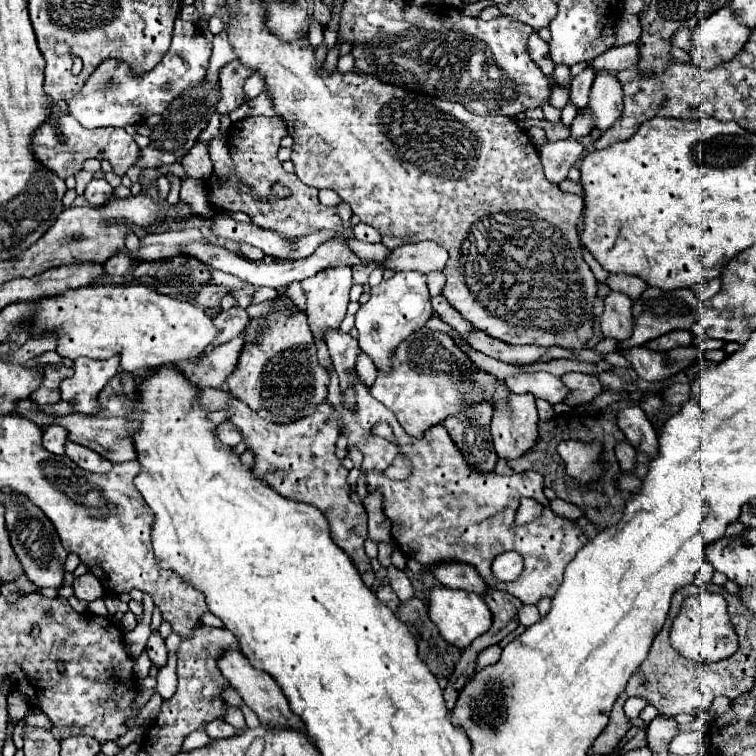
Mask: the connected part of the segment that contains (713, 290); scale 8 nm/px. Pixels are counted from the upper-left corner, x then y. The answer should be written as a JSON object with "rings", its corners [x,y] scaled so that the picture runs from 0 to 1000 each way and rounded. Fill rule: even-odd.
{"rings":[[[942,369],[942,372],[934,372],[921,380],[921,390],[926,390],[929,398],[944,393],[950,385],[952,385],[952,369]]]}

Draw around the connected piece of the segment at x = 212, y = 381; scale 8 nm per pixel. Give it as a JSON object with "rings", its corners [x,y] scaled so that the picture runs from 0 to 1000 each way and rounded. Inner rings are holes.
{"rings":[[[317,443],[304,454],[283,459],[283,464],[267,475],[235,480],[235,488],[241,488],[241,493],[262,512],[294,512],[315,480],[320,454],[323,448]]]}

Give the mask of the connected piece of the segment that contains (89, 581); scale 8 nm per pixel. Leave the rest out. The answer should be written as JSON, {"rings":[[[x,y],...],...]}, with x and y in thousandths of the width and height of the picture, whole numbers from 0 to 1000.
{"rings":[[[111,758],[108,763],[98,766],[95,776],[98,776],[98,790],[116,795],[116,798],[138,790],[138,776],[122,758]]]}

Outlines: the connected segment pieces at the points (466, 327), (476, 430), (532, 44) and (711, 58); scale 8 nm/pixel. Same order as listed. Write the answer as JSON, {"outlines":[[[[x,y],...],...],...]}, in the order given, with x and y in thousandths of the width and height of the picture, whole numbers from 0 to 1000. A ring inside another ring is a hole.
{"outlines":[[[[577,390],[577,393],[571,393],[569,398],[571,398],[571,406],[574,406],[574,417],[577,417],[579,422],[585,422],[587,427],[593,427],[608,446],[614,446],[619,438],[627,435],[585,390]]],[[[640,530],[635,538],[624,536],[601,554],[590,554],[587,565],[601,581],[601,589],[611,597],[616,612],[638,626],[651,626],[656,618],[656,597],[648,575],[651,530]]],[[[704,44],[701,46],[701,54],[698,54],[698,70],[701,75],[706,78],[706,83],[717,91],[720,99],[730,99],[733,97],[733,81],[728,78],[728,67],[725,67],[725,57],[720,52],[714,52],[712,44]]],[[[966,9],[947,15],[944,20],[939,20],[939,25],[931,25],[931,30],[926,30],[915,41],[918,89],[937,94],[952,89],[955,83],[963,83],[963,78],[971,78],[971,73],[981,67],[989,46],[992,38],[968,22]]]]}

